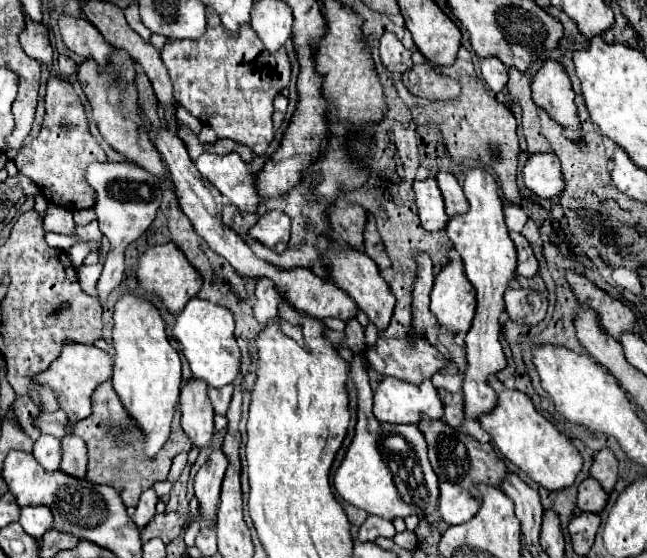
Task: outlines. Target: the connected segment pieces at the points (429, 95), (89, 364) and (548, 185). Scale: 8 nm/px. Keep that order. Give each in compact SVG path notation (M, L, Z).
M429 63L413 65L401 75L401 81L411 95L429 101L453 101L461 95L461 85L447 75L437 75Z
M65 345L61 355L43 373L35 375L33 381L53 389L59 407L67 413L67 419L75 425L75 421L81 421L91 415L91 393L97 389L97 385L111 379L111 371L113 359L95 345Z
M535 153L523 167L525 187L543 199L559 197L565 189L561 165L553 153Z

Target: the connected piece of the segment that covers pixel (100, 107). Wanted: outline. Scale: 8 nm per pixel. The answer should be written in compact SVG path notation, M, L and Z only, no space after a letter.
M113 47L113 53L109 55L109 63L105 67L101 67L95 59L85 59L77 69L77 79L91 103L93 119L99 127L101 137L127 161L135 161L153 175L163 177L165 163L161 161L161 155L157 153L153 141L149 139L143 119L137 115L137 87L135 87L137 71L139 63L125 49Z

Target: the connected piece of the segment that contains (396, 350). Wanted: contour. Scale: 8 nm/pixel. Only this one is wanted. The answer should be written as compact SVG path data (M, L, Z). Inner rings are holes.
M379 337L377 345L367 349L367 363L381 375L405 379L409 383L421 383L441 371L447 365L447 359L427 339L421 337L415 339L413 347L409 345L407 337L389 341Z

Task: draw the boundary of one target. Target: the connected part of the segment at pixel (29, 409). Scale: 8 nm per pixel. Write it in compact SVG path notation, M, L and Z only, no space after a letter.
M17 397L15 403L13 403L13 413L15 413L15 417L17 417L19 423L23 425L26 434L34 441L41 435L41 432L35 426L32 426L32 419L36 417L39 412L39 409L33 405L33 401L31 401L29 397Z

